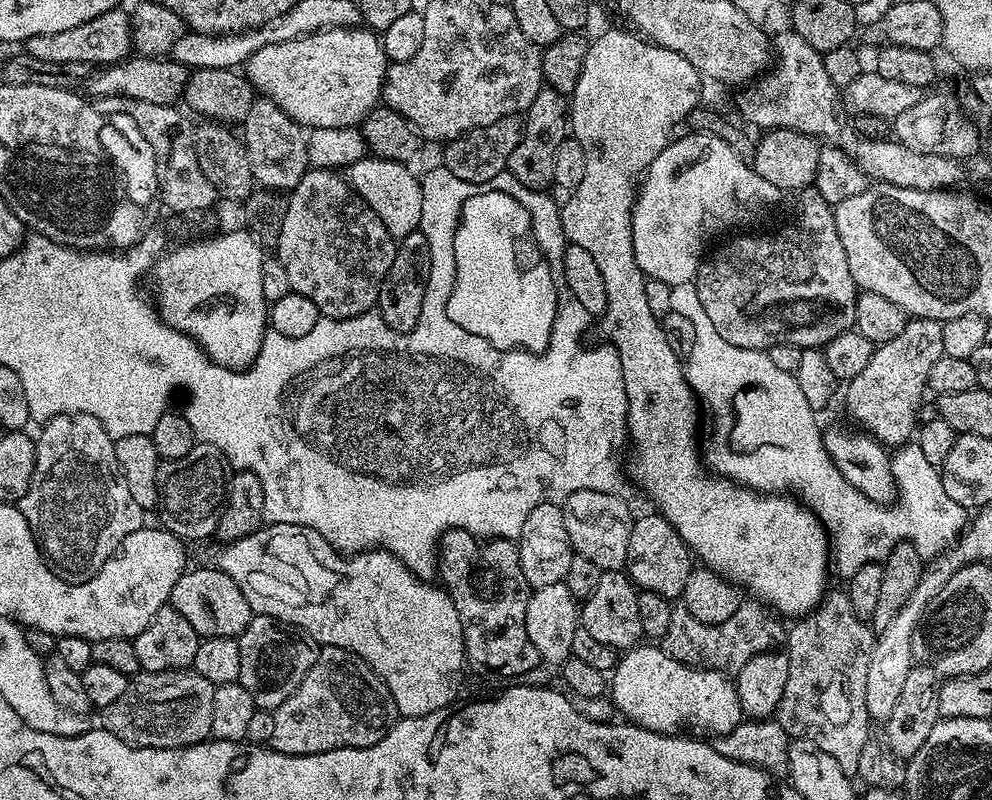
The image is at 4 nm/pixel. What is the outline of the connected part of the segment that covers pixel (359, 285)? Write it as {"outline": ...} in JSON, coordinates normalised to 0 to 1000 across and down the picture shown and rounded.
{"outline":[[[310,213],[289,253],[288,273],[284,273],[284,288],[276,303],[276,320],[288,333],[295,365],[313,373],[324,396],[333,400],[348,400],[376,389],[393,328],[397,328],[400,296],[385,283],[385,273],[373,263],[339,213]]]}

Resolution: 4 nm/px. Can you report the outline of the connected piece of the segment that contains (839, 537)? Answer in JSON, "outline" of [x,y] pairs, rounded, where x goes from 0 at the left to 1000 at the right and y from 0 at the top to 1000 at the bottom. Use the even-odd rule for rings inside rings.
{"outline":[[[701,354],[678,355],[677,361],[675,363],[675,383],[677,384],[678,390],[682,390],[683,393],[688,393],[688,394],[691,395],[691,398],[696,398],[696,403],[700,403],[699,436],[696,438],[696,443],[694,444],[693,449],[690,451],[690,461],[691,461],[691,470],[693,473],[693,478],[694,478],[695,483],[697,483],[698,489],[701,490],[703,496],[705,496],[705,499],[708,501],[709,509],[712,511],[713,519],[714,519],[714,515],[715,515],[716,519],[718,519],[718,546],[716,546],[715,550],[714,550],[714,565],[713,565],[713,560],[712,560],[712,580],[713,580],[713,584],[715,586],[717,586],[717,589],[719,591],[721,591],[721,594],[731,596],[731,598],[737,600],[737,601],[739,601],[743,605],[749,605],[750,609],[758,610],[762,615],[769,615],[771,618],[790,618],[790,616],[794,616],[794,618],[801,618],[803,621],[805,621],[805,624],[807,626],[809,626],[809,629],[811,631],[814,631],[814,634],[818,635],[819,639],[822,640],[823,645],[830,654],[831,660],[834,661],[834,664],[835,664],[835,669],[837,671],[838,689],[841,691],[842,699],[843,699],[843,695],[844,695],[845,699],[847,699],[847,701],[845,701],[844,705],[843,705],[843,701],[842,701],[842,705],[841,705],[842,719],[843,719],[843,715],[844,715],[844,718],[847,719],[848,723],[854,723],[854,721],[860,720],[861,718],[865,718],[865,713],[869,713],[869,708],[873,708],[874,705],[882,705],[884,703],[891,701],[892,698],[894,698],[894,695],[897,693],[897,690],[899,688],[901,688],[903,684],[905,684],[905,681],[910,680],[912,678],[918,678],[918,680],[920,680],[921,684],[923,684],[923,686],[926,688],[927,691],[929,691],[932,696],[935,696],[935,698],[943,698],[943,696],[947,695],[948,691],[955,690],[957,684],[964,679],[968,666],[971,665],[973,659],[974,659],[974,636],[971,635],[970,633],[966,633],[966,628],[962,628],[962,623],[958,623],[958,618],[954,618],[954,613],[950,609],[950,598],[948,596],[948,586],[943,585],[942,583],[938,583],[938,578],[934,575],[934,573],[932,573],[932,570],[930,570],[929,563],[926,560],[926,558],[924,558],[921,553],[915,553],[915,554],[912,554],[910,558],[904,559],[904,560],[907,560],[907,561],[904,563],[904,565],[900,564],[898,566],[899,591],[901,593],[901,598],[903,599],[903,618],[904,618],[904,621],[905,621],[905,624],[902,626],[902,629],[900,629],[898,633],[896,633],[896,631],[893,631],[893,630],[886,630],[885,628],[883,628],[881,625],[878,625],[877,623],[873,623],[872,620],[869,619],[869,616],[867,616],[867,614],[865,614],[864,610],[862,610],[861,608],[857,608],[857,603],[853,603],[853,598],[849,598],[849,593],[841,583],[841,578],[837,573],[837,568],[831,560],[831,540],[829,539],[829,535],[826,535],[826,533],[823,531],[823,523],[825,523],[825,515],[821,511],[818,511],[816,503],[813,503],[813,496],[811,496],[810,493],[808,493],[808,486],[807,486],[806,481],[804,480],[804,478],[802,476],[801,470],[797,470],[796,468],[792,468],[792,463],[782,461],[782,459],[780,458],[780,453],[776,453],[776,448],[774,446],[773,439],[767,438],[765,435],[749,435],[748,433],[736,433],[736,428],[732,428],[732,423],[728,423],[728,418],[724,418],[724,413],[720,413],[720,408],[716,403],[716,396],[712,393],[712,388],[708,383],[708,376],[704,373],[704,363],[702,361]],[[754,475],[756,475],[756,478],[758,478],[758,483],[756,483],[756,485],[754,485],[754,488],[752,488],[752,490],[750,490],[750,495],[748,495],[748,498],[744,498],[744,513],[746,513],[746,525],[744,525],[744,533],[746,533],[746,535],[744,535],[744,538],[742,538],[742,540],[740,540],[740,543],[734,543],[734,540],[736,540],[736,538],[738,538],[738,490],[740,490],[740,488],[744,488],[744,485],[740,485],[740,483],[746,483],[746,480],[748,480],[748,478],[750,478],[750,480],[752,480],[752,478],[754,478]]]}

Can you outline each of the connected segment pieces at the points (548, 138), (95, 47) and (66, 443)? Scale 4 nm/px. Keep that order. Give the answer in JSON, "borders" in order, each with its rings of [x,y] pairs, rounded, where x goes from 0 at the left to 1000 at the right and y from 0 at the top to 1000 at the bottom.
{"borders":[[[[545,109],[538,128],[534,128],[526,154],[528,170],[514,193],[511,214],[515,215],[518,223],[522,223],[526,233],[541,238],[551,236],[551,230],[558,226],[558,193],[563,193],[563,183],[570,175],[571,161],[575,155],[574,121],[557,110]]],[[[115,9],[99,23],[91,23],[91,28],[83,28],[83,33],[61,38],[59,43],[38,43],[34,48],[23,51],[23,64],[38,73],[39,76],[87,78],[94,83],[120,80],[130,69],[134,59],[133,28],[130,16],[125,16],[123,10]]],[[[82,515],[58,518],[54,523],[43,526],[41,535],[44,536],[41,538],[40,545],[37,544],[35,546],[36,586],[34,588],[32,601],[26,613],[26,618],[18,626],[18,634],[34,668],[36,680],[40,685],[40,694],[48,701],[48,709],[52,711],[52,716],[58,723],[63,723],[68,730],[82,730],[91,723],[95,723],[99,718],[99,713],[103,713],[105,704],[121,689],[126,673],[131,668],[135,668],[135,663],[146,659],[147,650],[145,650],[145,645],[147,645],[147,640],[146,636],[139,633],[139,628],[135,628],[131,613],[127,609],[127,598],[121,591],[119,573],[117,571],[117,556],[113,544],[105,536],[103,528],[99,528],[99,523],[95,523],[95,518],[83,518]]]]}

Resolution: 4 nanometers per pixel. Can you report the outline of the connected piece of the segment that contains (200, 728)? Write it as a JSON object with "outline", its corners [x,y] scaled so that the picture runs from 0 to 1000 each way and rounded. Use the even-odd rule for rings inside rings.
{"outline":[[[189,835],[147,840],[132,846],[126,865],[104,886],[104,909],[135,935],[186,935],[213,921],[217,855]]]}

